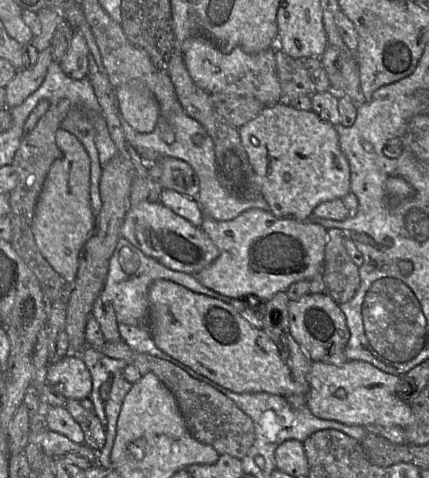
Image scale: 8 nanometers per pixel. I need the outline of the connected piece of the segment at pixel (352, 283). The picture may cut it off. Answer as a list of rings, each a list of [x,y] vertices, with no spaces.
[[[327,229],[327,242],[321,272],[325,294],[338,305],[350,301],[360,284],[358,267],[348,257],[343,246],[343,239],[342,230]]]

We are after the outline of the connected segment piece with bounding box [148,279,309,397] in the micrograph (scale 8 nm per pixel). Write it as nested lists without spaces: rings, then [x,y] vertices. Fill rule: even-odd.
[[[158,279],[148,290],[148,329],[156,346],[234,393],[307,395],[309,386],[295,382],[277,344],[263,329],[253,328],[237,311],[218,299],[195,293],[175,282]]]

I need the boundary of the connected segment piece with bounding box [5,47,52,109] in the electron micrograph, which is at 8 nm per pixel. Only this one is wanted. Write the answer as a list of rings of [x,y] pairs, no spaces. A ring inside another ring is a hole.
[[[51,47],[39,53],[36,64],[16,72],[15,77],[5,87],[6,108],[21,105],[43,83],[48,67],[52,63]]]

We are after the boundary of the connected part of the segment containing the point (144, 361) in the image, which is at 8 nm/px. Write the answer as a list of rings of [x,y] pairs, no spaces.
[[[122,339],[118,342],[106,341],[100,348],[94,349],[108,357],[122,359],[128,365],[135,366],[142,376],[149,372],[155,374],[174,395],[191,435],[197,441],[212,446],[219,455],[227,454],[242,460],[253,445],[255,431],[252,419],[239,409],[232,400],[211,386],[192,377],[183,369],[159,357],[137,352]]]

